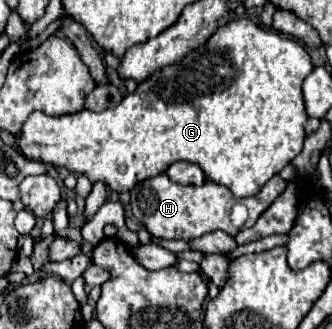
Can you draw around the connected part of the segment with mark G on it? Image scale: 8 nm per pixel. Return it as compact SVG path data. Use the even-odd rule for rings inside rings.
M232 19L226 25L218 27L218 31L204 45L200 45L196 51L190 51L182 61L178 61L174 65L168 65L168 67L164 67L160 71L154 71L148 79L140 81L138 87L136 87L136 91L134 93L128 93L120 101L120 105L116 109L106 109L102 113L94 113L94 111L84 109L84 111L72 113L72 115L62 115L62 117L50 117L50 115L44 115L40 111L32 113L28 117L28 121L24 123L24 127L22 127L22 133L16 137L18 139L18 147L22 149L22 155L28 157L28 159L38 159L38 161L50 163L54 167L66 167L68 171L82 173L92 183L102 181L104 185L108 185L116 193L130 191L136 183L144 181L148 177L154 177L154 175L164 173L176 161L190 161L190 163L198 163L204 169L204 173L206 173L206 177L210 181L228 187L234 193L234 197L240 197L240 199L242 197L250 197L250 195L256 195L262 189L262 185L272 175L280 173L302 151L302 143L304 143L304 137L306 137L304 135L304 125L306 125L306 119L308 119L306 109L304 109L304 99L302 99L302 81L304 81L304 77L312 69L314 67L312 67L310 55L294 39L280 37L280 33L276 33L276 31L266 31L266 29L258 27L250 19Z

